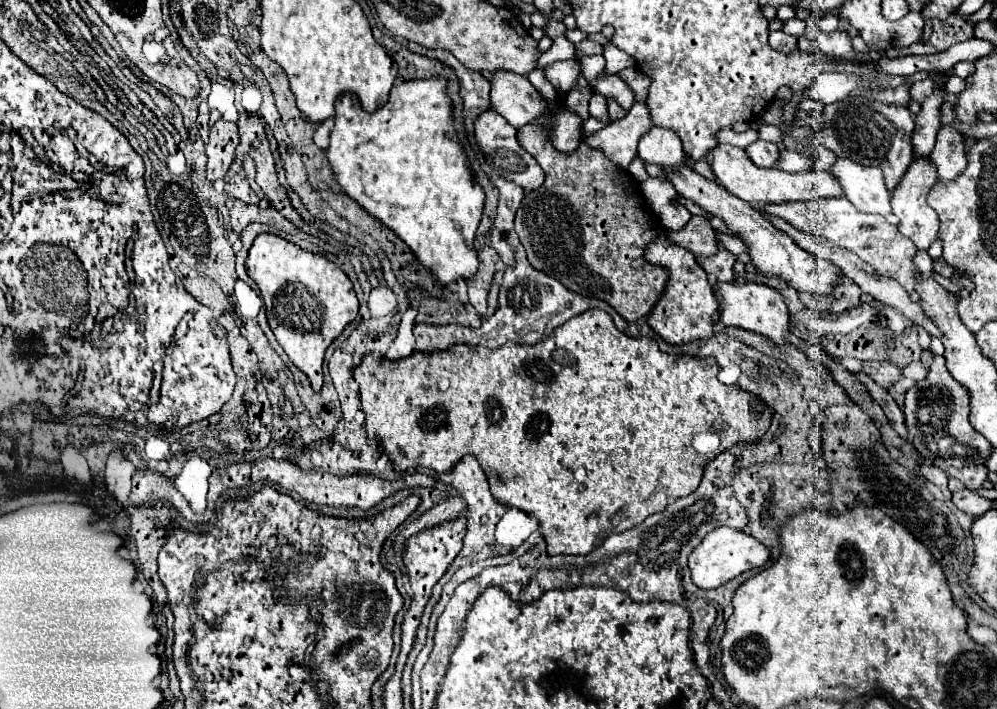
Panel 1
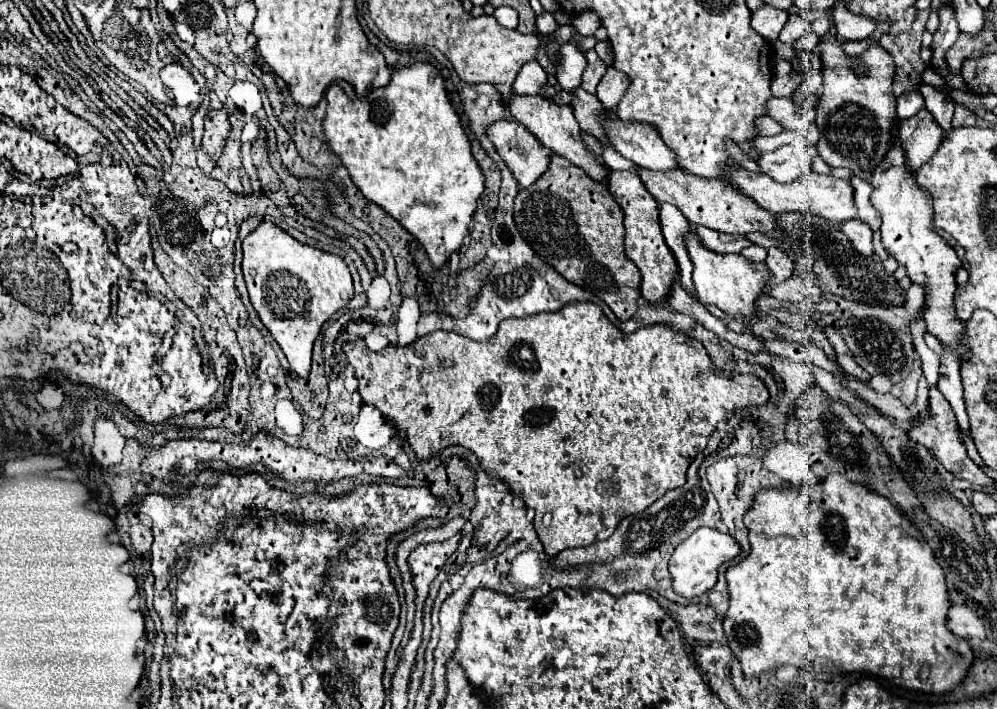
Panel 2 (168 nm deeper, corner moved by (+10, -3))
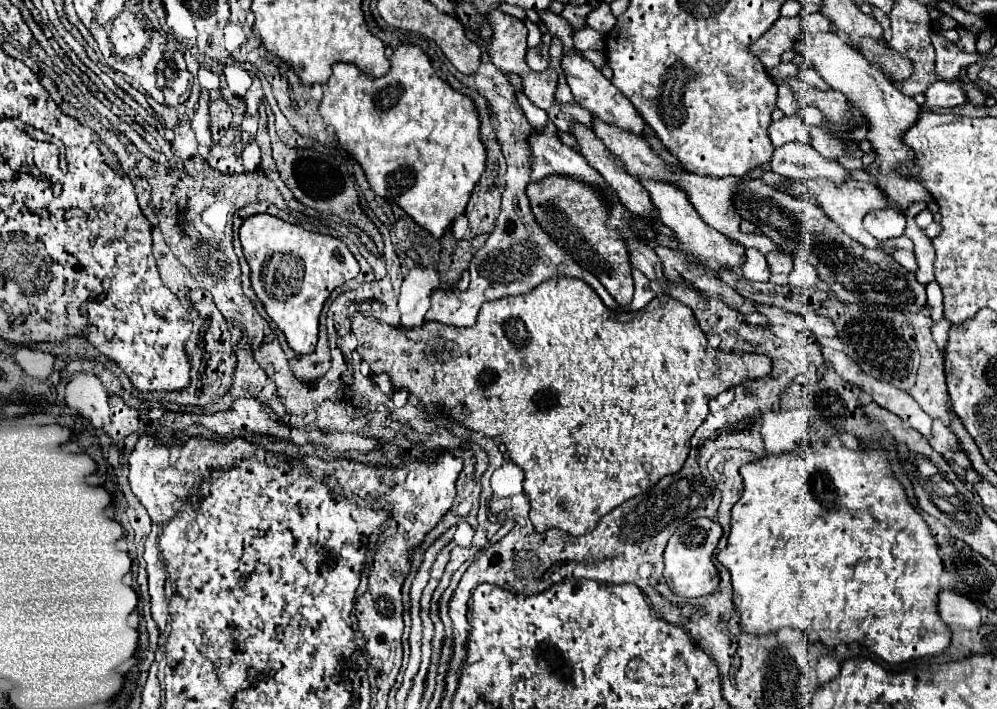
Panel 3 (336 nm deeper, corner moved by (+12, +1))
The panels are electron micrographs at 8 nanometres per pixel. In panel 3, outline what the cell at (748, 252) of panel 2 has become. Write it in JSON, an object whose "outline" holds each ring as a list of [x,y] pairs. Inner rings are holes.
{"outline":[[[746,248],[746,262],[742,264],[742,276],[748,280],[760,280],[766,282],[770,278],[770,268],[764,258],[764,254],[756,248]]]}

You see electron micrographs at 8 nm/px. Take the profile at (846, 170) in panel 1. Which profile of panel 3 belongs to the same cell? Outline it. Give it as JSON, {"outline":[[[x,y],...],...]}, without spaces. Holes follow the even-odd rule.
{"outline":[[[886,210],[872,212],[864,218],[864,228],[878,240],[890,240],[904,234],[904,214],[886,214]]]}

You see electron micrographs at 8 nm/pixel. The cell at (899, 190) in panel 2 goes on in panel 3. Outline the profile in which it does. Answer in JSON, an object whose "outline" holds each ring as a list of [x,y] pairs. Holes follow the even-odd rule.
{"outline":[[[800,30],[798,42],[796,42],[796,54],[806,58],[812,64],[812,68],[830,84],[830,88],[840,90],[870,120],[868,140],[874,146],[878,158],[870,166],[866,166],[866,170],[878,178],[878,188],[888,194],[888,198],[894,202],[894,208],[904,210],[916,200],[930,202],[930,194],[920,182],[906,180],[894,170],[898,162],[910,160],[914,156],[910,154],[910,148],[902,142],[902,134],[914,124],[914,120],[920,114],[920,106],[916,104],[916,100],[910,96],[904,96],[898,88],[894,88],[894,84],[884,76],[884,72],[876,64],[870,64],[858,50],[854,50],[850,44],[838,38],[836,32],[802,32]]]}

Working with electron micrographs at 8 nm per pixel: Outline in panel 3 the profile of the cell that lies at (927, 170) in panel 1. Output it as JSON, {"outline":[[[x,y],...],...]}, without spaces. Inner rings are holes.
{"outline":[[[958,80],[954,82],[936,82],[926,90],[926,104],[928,106],[958,106],[968,100],[966,90],[960,86]]]}

